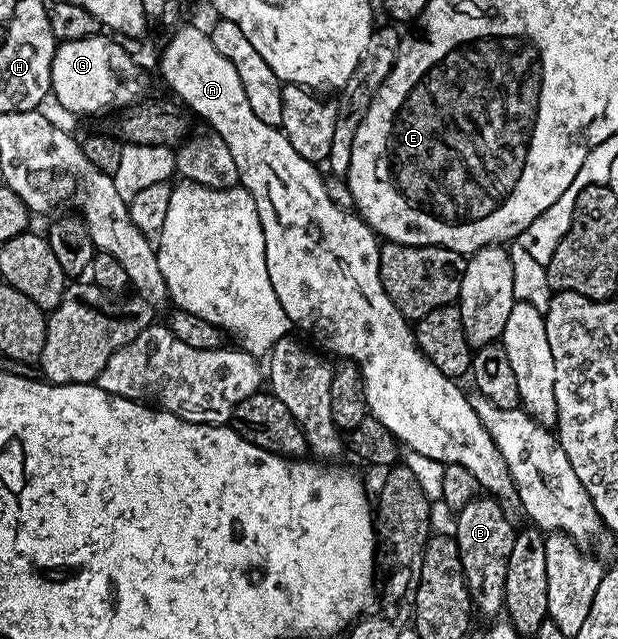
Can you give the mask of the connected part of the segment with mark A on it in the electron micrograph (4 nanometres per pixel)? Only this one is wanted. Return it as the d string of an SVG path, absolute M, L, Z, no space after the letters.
M185 25L171 33L176 32L168 39L167 46L159 57L159 69L163 72L168 87L176 93L174 96L192 114L195 112L201 120L207 121L206 128L216 133L233 154L233 163L237 163L239 185L247 189L249 195L253 195L253 203L261 219L269 283L273 283L273 291L292 326L308 333L320 345L315 344L320 350L328 349L329 352L336 353L339 359L355 364L363 380L368 414L383 423L400 446L440 461L443 466L465 467L465 471L473 475L476 486L484 494L494 497L500 503L518 502L519 496L509 469L505 467L505 461L501 459L501 453L497 451L493 439L485 431L468 394L459 390L458 380L445 376L419 350L408 318L403 316L393 299L389 299L379 274L380 238L363 222L362 217L350 208L342 209L331 198L331 193L323 182L324 174L315 170L318 169L316 162L301 159L301 155L293 151L293 143L289 143L282 128L261 123L261 119L257 119L253 107L249 107L249 99L245 96L245 87L241 87L237 70L233 63L229 63L229 59L225 59L225 55L221 55L221 51L217 51L217 47L213 47L210 32L206 28Z

